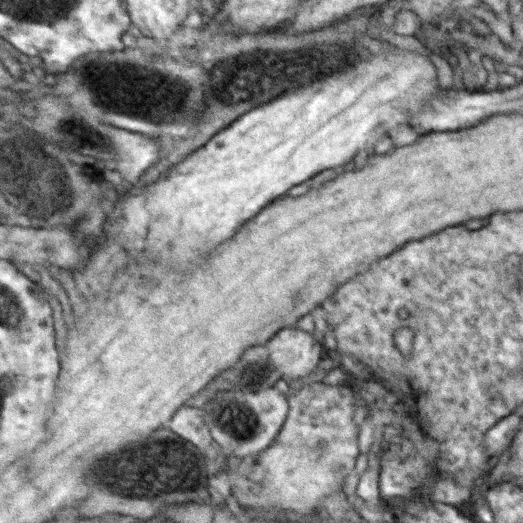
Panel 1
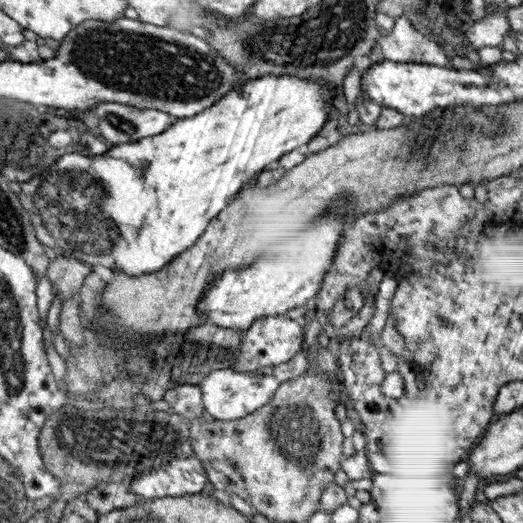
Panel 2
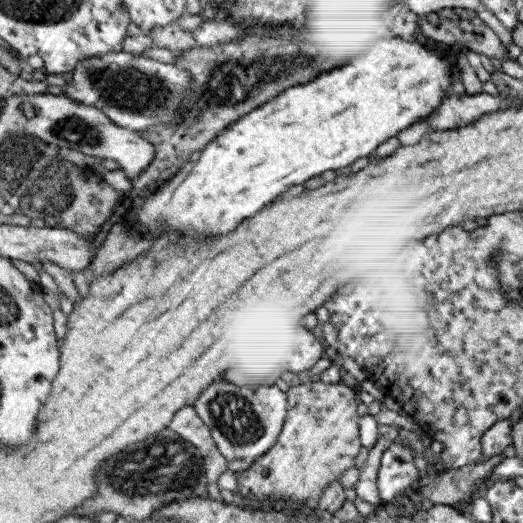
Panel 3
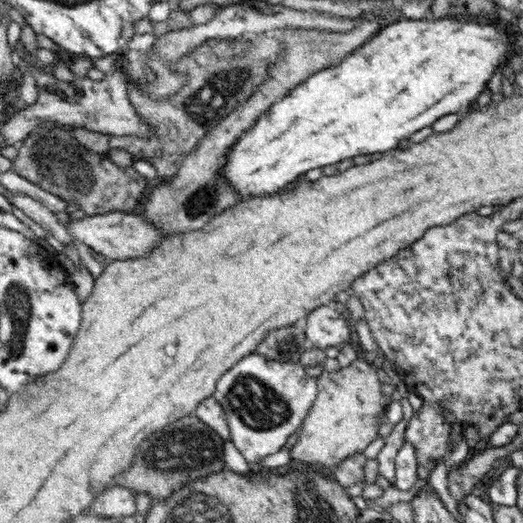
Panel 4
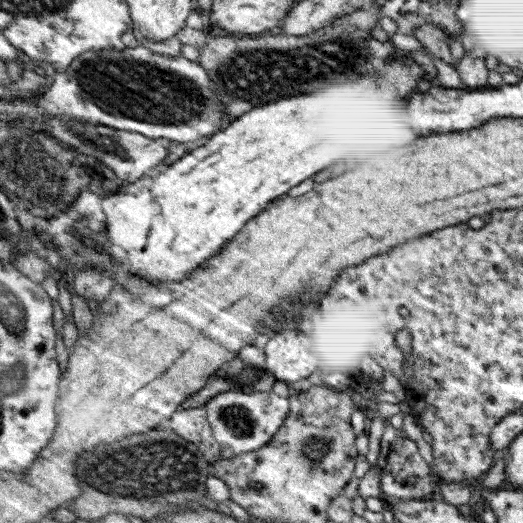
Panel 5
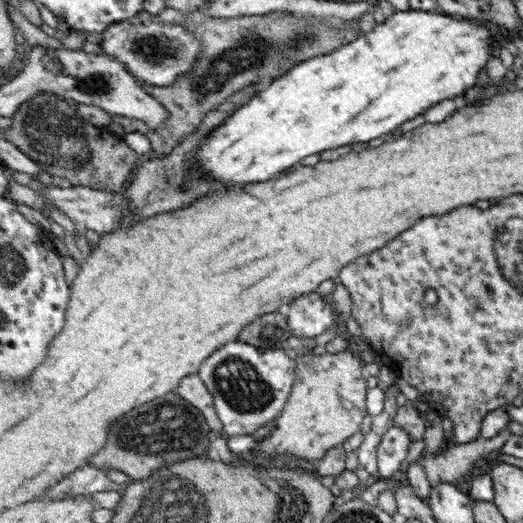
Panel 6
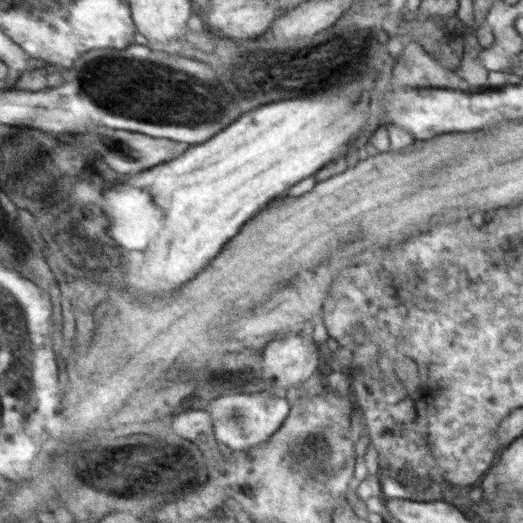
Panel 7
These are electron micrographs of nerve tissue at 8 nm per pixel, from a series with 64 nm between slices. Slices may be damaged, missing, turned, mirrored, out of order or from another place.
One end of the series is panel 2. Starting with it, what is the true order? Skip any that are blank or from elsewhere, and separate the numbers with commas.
2, 7, 5, 1, 3, 6, 4

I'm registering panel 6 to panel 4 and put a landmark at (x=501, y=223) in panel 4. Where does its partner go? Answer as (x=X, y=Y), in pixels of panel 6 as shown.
(x=493, y=217)

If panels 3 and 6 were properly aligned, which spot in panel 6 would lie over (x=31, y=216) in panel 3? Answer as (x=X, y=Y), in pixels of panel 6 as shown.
(x=49, y=172)

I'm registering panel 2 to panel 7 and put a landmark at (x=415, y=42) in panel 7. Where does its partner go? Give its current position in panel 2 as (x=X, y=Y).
(x=405, y=17)

